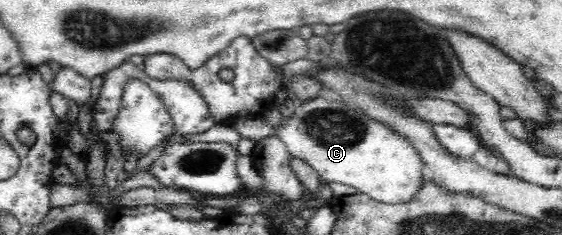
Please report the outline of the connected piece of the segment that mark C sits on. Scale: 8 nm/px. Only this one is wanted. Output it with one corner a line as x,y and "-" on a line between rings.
318,96
311,100
298,103
294,113
280,120
265,120
262,115
246,114
231,116
223,122
240,133
242,139
260,141
264,137
276,135
281,139
292,157
303,159
318,172
319,177
328,184
340,183
358,190
358,193
368,195
372,201
384,204
406,204
410,202
423,187
425,162
420,152
413,146
412,140
406,139
400,132
394,131
389,124
370,118
358,106
352,106
341,101
328,101

